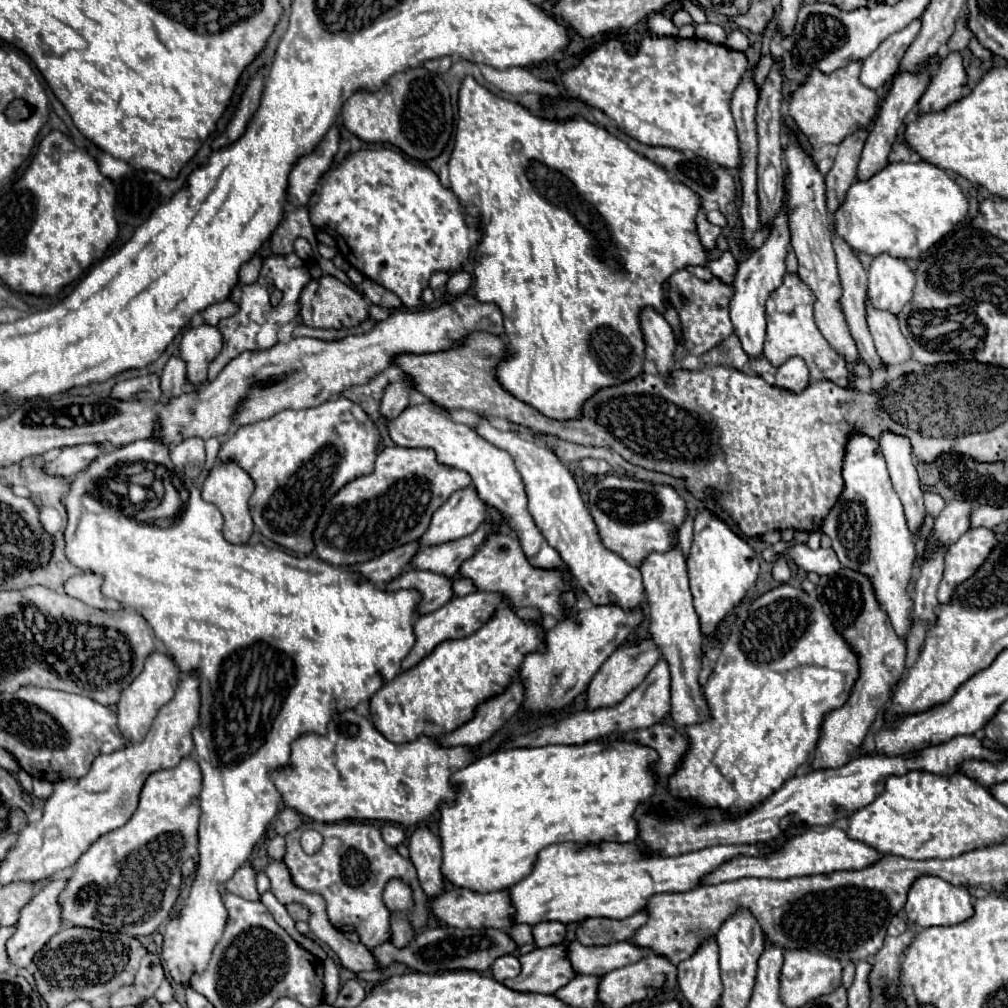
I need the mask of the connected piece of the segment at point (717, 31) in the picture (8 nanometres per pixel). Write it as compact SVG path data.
M713 23L695 25L695 37L697 37L697 39L705 39L705 41L715 43L715 45L725 43L725 39L727 39L725 31L723 31L719 25L713 25Z

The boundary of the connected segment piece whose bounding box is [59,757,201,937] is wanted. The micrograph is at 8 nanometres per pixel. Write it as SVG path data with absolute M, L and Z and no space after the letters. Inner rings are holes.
M193 757L183 759L173 769L151 773L133 817L123 827L99 837L77 861L77 869L59 897L63 905L63 921L111 933L123 931L133 937L155 933L169 919L171 907L179 897L181 865L197 855L197 821L201 815L199 791L201 771Z

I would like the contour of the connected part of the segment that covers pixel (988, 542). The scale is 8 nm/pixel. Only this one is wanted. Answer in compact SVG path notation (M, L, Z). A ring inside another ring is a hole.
M971 527L953 545L949 545L947 555L945 555L943 579L937 589L939 603L947 603L955 587L963 579L969 579L979 569L983 559L987 559L987 551L991 551L995 543L997 539L991 529Z

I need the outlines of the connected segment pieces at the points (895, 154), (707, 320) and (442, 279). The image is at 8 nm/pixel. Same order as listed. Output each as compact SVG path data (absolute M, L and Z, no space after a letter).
M899 137L899 141L893 143L889 161L909 161L909 145L903 141L903 137Z
M675 271L669 279L669 301L675 305L681 321L681 341L675 347L675 363L681 363L687 355L703 355L733 333L733 323L729 319L729 301L733 297L733 283L723 283L719 277L703 281L689 271Z
M445 271L433 273L433 277L431 277L431 281L429 281L429 287L431 287L431 291L433 291L433 295L435 295L437 299L441 299L441 297L445 295L445 283L447 283L447 279L449 279L449 275L447 275Z

